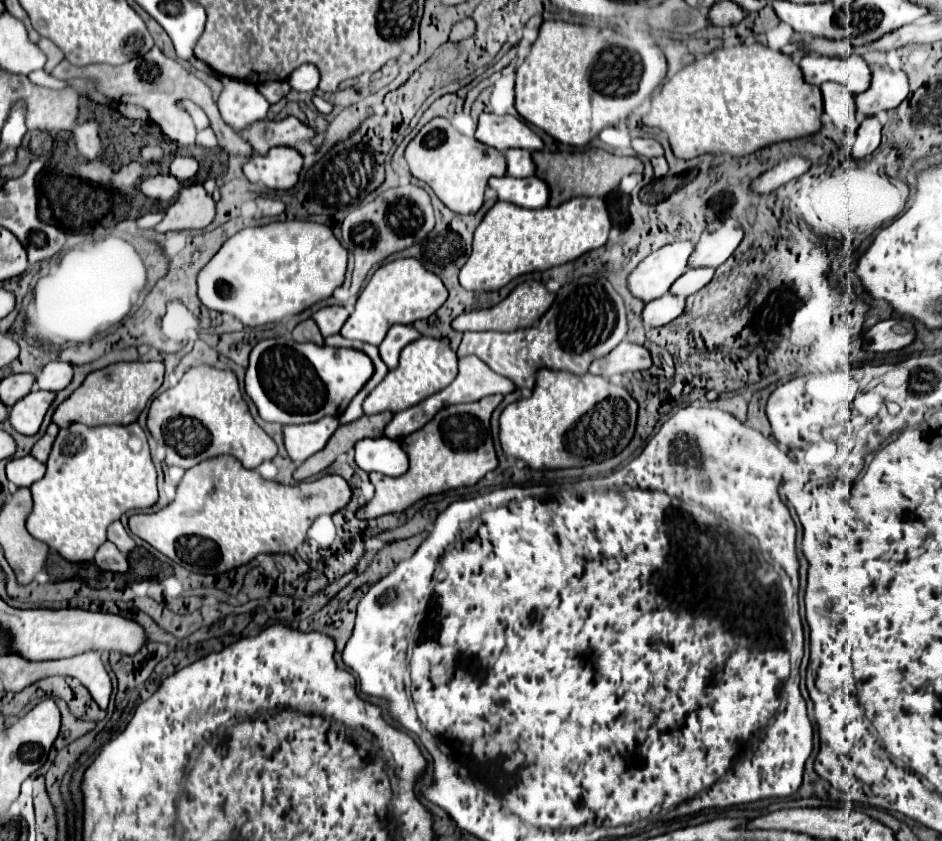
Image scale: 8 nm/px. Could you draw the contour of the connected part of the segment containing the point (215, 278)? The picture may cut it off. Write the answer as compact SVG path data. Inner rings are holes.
M286 220L272 222L258 228L244 228L232 238L228 238L216 256L198 274L198 298L200 302L218 312L228 312L236 316L246 326L262 326L278 322L282 318L300 314L312 304L326 300L332 292L342 286L346 274L348 252L336 240L326 224L306 222L306 220Z

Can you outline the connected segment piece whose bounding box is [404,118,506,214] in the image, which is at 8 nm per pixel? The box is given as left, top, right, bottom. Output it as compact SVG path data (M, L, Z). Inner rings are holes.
M446 118L430 120L408 144L406 162L412 176L426 182L434 194L458 214L476 214L484 204L488 178L506 174L506 158L500 150L480 144L476 138L460 134Z

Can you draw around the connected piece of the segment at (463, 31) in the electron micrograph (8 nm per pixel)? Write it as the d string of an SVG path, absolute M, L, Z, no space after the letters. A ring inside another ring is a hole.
M464 18L464 20L460 20L460 22L456 22L456 24L452 26L452 30L450 30L450 40L460 42L460 40L464 40L464 38L470 38L470 36L474 34L474 30L476 30L474 20L472 20L472 18Z

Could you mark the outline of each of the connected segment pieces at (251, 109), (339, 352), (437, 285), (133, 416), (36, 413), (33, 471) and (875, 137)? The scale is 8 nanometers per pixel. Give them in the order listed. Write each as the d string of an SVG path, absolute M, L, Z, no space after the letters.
M222 76L224 90L218 98L218 108L222 118L234 128L244 130L254 122L266 120L270 102L256 90L252 84L244 84L242 80Z
M270 338L260 340L252 348L244 388L262 420L306 424L318 422L324 416L340 416L370 380L372 372L372 360L360 350L316 346L312 342L300 344L290 338Z
M416 258L392 260L388 264L382 264L372 274L366 288L360 292L356 308L342 326L340 334L348 340L362 340L378 346L384 340L390 326L414 324L416 320L432 316L446 302L446 296L448 292L442 280L436 274L428 272Z
M118 362L110 364L102 370L96 370L86 376L84 384L74 390L54 412L52 420L66 428L74 422L82 422L86 426L102 426L102 424L132 424L138 420L142 410L154 392L162 386L164 380L164 364L162 362Z
M32 390L28 396L24 396L22 400L18 400L8 414L8 422L12 424L12 428L20 434L32 436L40 430L40 424L44 420L44 414L48 410L48 406L54 400L54 392L46 392L46 390Z
M34 456L12 458L6 464L6 476L16 486L32 486L36 480L44 476L44 472L46 472L46 466Z
M870 116L860 124L858 134L856 134L856 142L850 148L852 158L864 158L864 156L872 154L878 148L878 144L880 144L880 128L882 126L880 126L876 116Z

